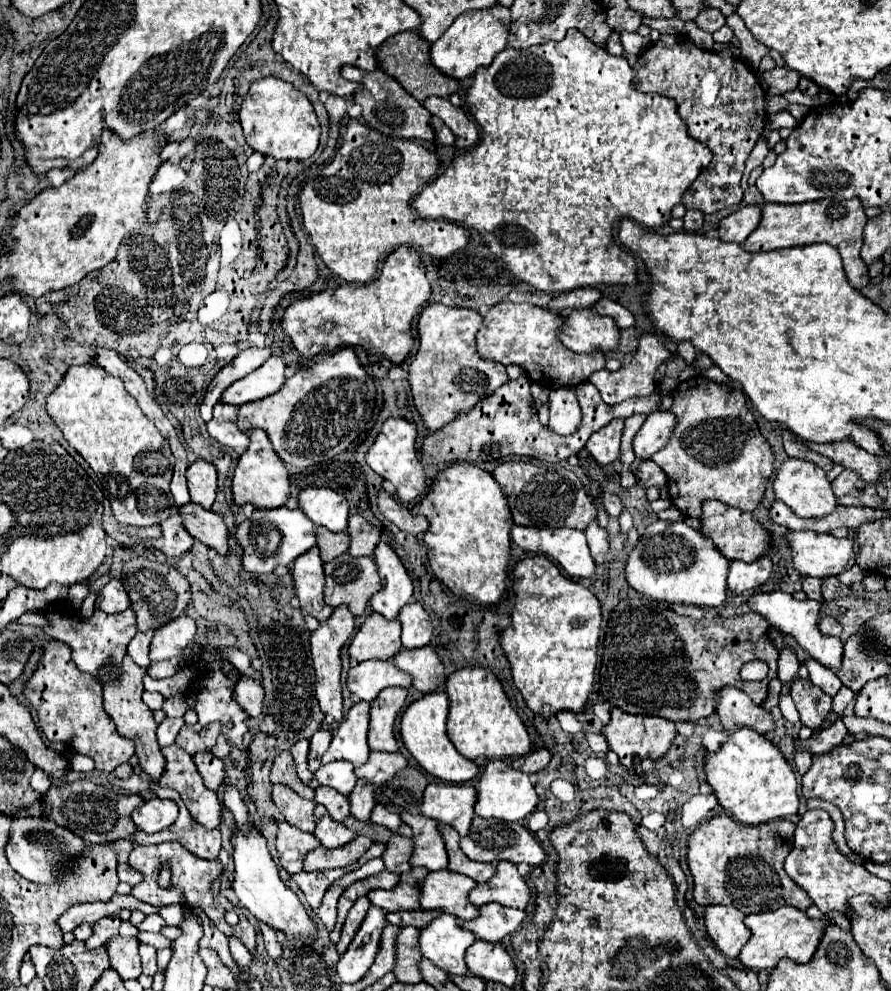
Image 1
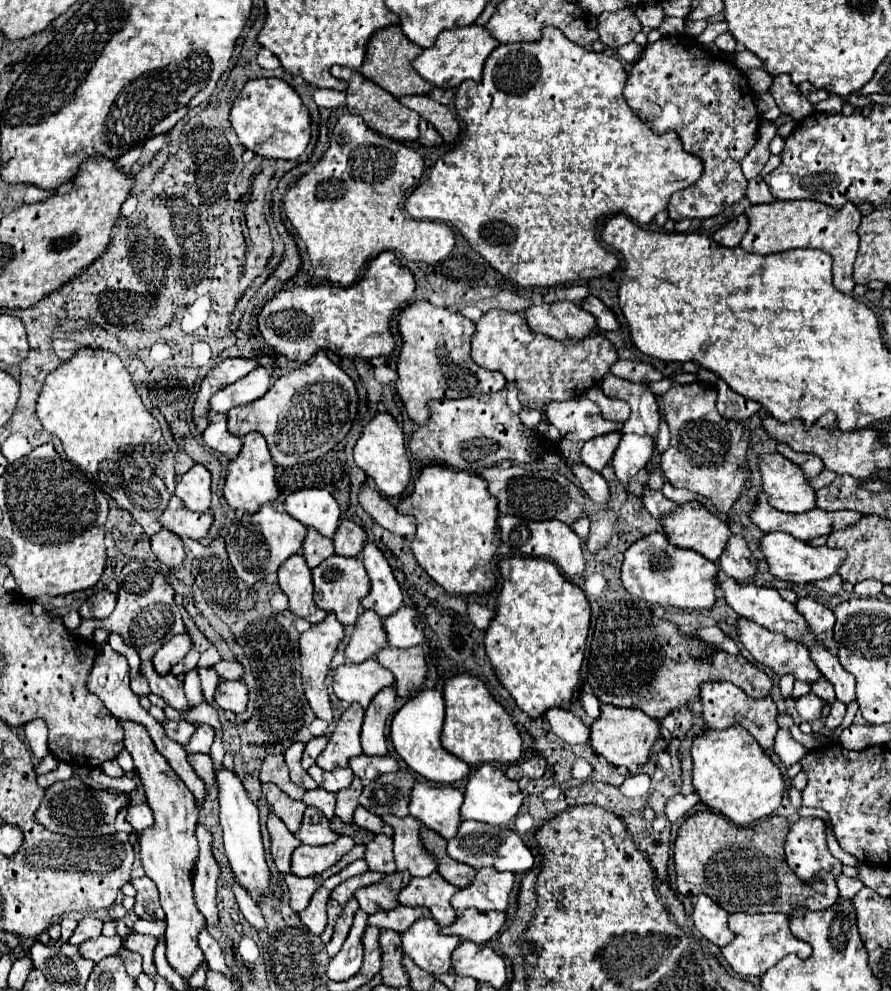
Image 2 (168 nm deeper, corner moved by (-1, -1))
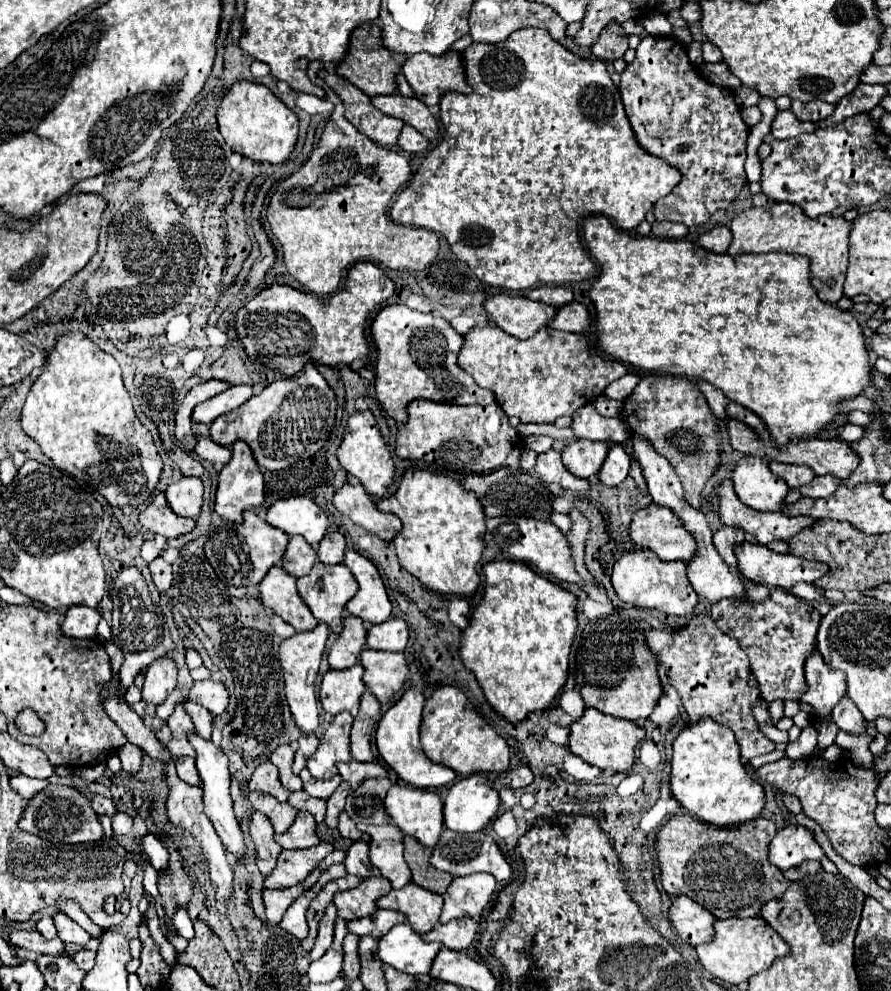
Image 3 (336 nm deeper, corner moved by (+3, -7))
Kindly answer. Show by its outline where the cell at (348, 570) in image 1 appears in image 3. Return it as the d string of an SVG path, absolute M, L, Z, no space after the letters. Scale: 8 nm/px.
M317 562L313 566L313 570L299 578L297 580L297 590L299 590L299 596L301 600L309 606L309 610L313 612L313 616L319 620L319 622L325 622L331 632L339 634L341 628L343 628L343 608L349 600L351 594L357 592L357 582L355 578L351 576L351 570L345 566L345 564L335 564L335 566L327 566L327 564L321 564Z

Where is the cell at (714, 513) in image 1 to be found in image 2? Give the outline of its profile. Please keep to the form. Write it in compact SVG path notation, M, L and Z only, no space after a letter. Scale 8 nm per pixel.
M693 500L693 502L685 502L681 504L671 516L667 516L663 520L663 532L667 532L667 538L671 540L671 544L679 546L679 548L691 548L695 552L699 552L701 556L717 562L719 556L725 552L725 546L731 538L731 528L729 528L729 520L721 520L717 516L713 516L705 504Z

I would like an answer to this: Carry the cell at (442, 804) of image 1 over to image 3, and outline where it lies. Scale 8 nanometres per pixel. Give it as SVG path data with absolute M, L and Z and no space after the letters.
M393 784L385 796L385 814L391 818L391 822L407 836L413 836L423 846L433 848L435 840L439 838L439 832L443 830L443 802L435 792L405 786L405 784Z

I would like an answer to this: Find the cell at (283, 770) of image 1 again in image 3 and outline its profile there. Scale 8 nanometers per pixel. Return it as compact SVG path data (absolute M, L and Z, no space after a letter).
M263 762L255 768L251 780L249 780L249 790L265 792L275 796L279 802L285 802L289 796L289 790L285 790L279 782L279 772L271 762Z

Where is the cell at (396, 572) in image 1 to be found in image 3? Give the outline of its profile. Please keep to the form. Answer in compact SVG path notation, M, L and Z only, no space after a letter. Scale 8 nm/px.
M349 550L345 552L343 564L351 570L359 584L357 594L347 602L345 612L361 618L367 624L381 624L391 618L391 602L387 598L383 580L371 560L359 556L355 550Z

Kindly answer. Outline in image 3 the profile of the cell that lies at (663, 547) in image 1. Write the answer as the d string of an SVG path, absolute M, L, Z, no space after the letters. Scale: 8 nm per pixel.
M637 550L623 554L611 572L611 584L617 596L637 608L659 610L671 616L689 616L697 604L697 594L687 580L687 564L681 560L665 562L651 550Z

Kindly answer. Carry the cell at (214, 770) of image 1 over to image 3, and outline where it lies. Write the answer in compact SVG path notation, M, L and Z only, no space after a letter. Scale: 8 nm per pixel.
M179 758L177 760L177 776L185 782L185 784L191 784L191 786L199 786L199 776L195 772L195 764L193 764L193 758Z

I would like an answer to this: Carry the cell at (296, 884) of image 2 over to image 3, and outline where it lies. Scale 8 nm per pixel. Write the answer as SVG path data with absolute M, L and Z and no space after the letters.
M301 884L289 886L289 888L279 888L279 890L263 890L261 896L263 896L267 920L273 924L279 924L279 920L283 918L283 912L291 906L291 902L295 900L295 896L299 896L299 892L305 892L305 888Z

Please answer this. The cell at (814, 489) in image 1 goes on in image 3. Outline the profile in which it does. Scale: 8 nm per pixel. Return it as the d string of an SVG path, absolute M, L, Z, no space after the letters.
M759 456L741 458L731 470L731 480L737 498L759 512L779 512L789 492L787 484L783 484Z

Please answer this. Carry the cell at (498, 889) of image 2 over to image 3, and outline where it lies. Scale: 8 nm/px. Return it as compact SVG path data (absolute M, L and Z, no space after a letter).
M483 872L455 878L443 894L445 904L439 918L441 924L447 924L453 918L479 918L491 902L495 886L495 878Z

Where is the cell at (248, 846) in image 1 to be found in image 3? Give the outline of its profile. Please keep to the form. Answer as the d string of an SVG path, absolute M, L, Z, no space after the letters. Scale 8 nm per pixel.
M195 730L187 732L187 738L191 742L191 746L195 748L197 756L195 756L195 768L199 772L201 778L201 788L203 788L203 804L205 804L205 814L211 820L211 824L215 826L221 842L225 844L225 848L231 852L233 858L243 858L245 856L245 842L243 842L243 832L239 828L239 822L235 818L233 812L233 802L231 802L231 794L229 794L229 782L231 782L231 774L227 768L227 756L223 754L223 750L213 744L211 740L201 738Z

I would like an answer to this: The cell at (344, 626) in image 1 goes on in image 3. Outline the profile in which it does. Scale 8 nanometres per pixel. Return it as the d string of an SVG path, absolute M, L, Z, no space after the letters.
M319 624L317 628L309 632L293 634L291 638L283 640L279 646L279 662L281 662L283 678L285 678L285 698L287 698L291 716L303 734L313 734L319 726L319 712L317 712L317 700L315 700L315 678L319 672L327 636L329 636L327 624Z

